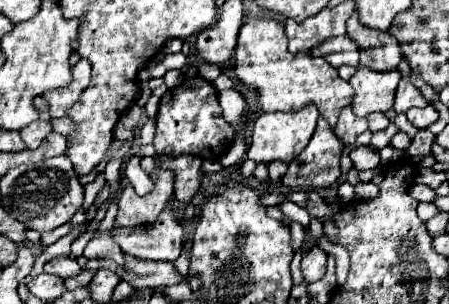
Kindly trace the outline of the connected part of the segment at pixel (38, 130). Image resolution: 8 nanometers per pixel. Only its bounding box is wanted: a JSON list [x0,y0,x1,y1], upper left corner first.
[20,97,52,149]

